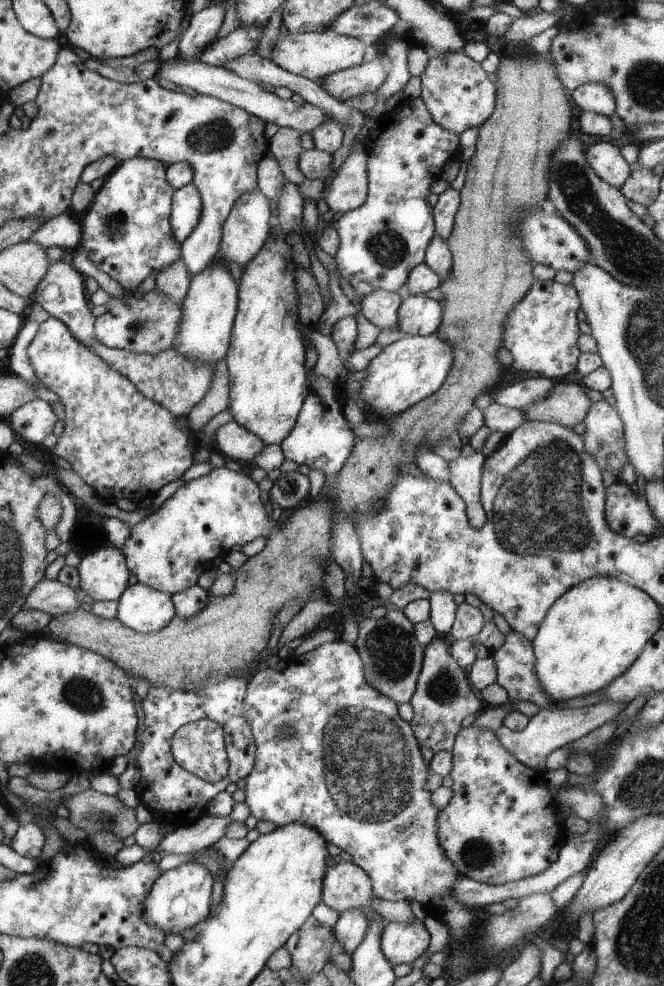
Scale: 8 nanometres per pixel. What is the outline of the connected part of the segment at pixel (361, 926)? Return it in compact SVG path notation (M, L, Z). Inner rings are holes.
M343 910L337 914L335 924L333 924L332 934L337 938L337 942L341 942L343 952L351 955L351 952L357 948L357 944L363 940L365 936L365 928L367 927L367 918L363 916L361 910Z

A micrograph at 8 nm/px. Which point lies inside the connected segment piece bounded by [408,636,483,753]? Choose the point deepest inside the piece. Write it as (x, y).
(442, 697)

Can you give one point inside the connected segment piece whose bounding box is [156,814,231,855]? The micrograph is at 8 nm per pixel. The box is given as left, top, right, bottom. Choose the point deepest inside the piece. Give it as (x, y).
(195, 836)

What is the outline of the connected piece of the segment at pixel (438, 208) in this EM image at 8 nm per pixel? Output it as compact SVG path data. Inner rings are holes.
M448 187L437 196L437 202L432 207L432 220L434 224L434 235L441 240L447 240L455 222L455 212L460 204L457 190Z

